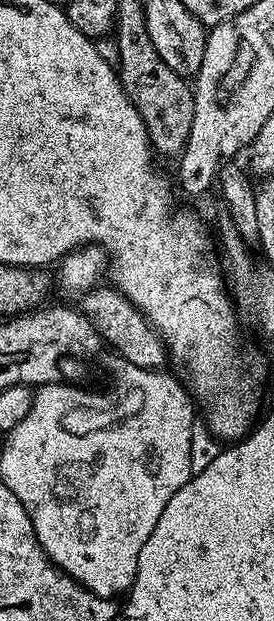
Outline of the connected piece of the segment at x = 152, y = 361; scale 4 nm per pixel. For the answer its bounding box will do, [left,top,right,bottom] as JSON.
[80,287,168,371]

